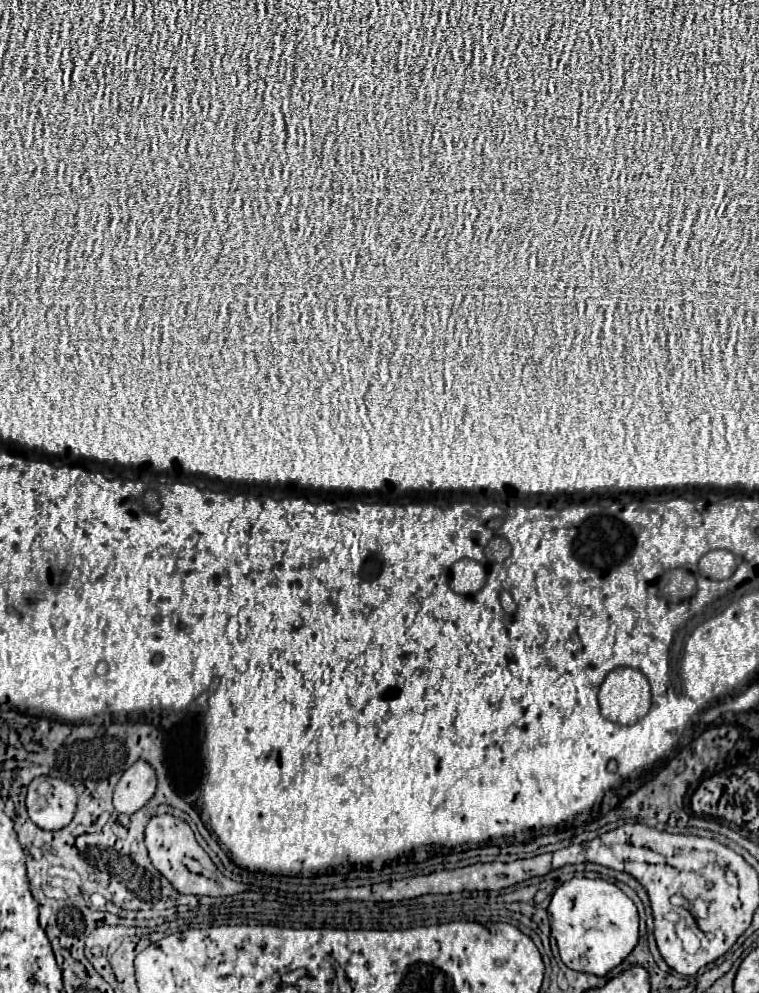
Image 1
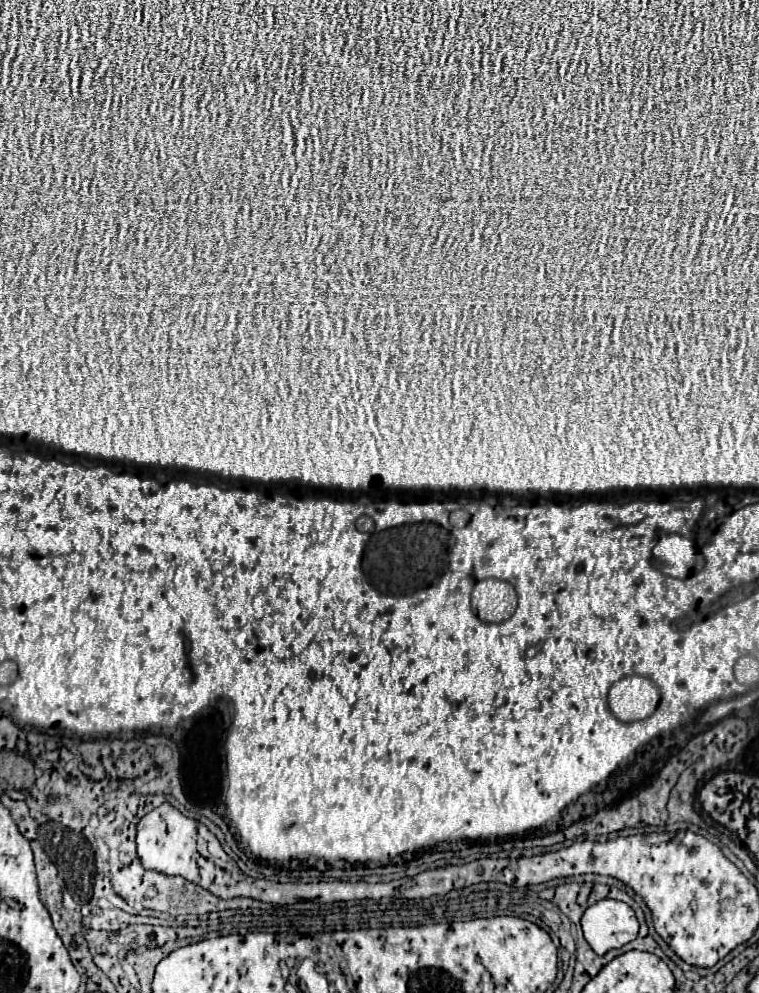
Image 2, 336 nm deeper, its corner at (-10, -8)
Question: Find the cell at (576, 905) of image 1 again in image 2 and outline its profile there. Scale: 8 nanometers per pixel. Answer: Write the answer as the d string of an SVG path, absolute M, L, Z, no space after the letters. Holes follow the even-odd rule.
M603 899L591 905L581 917L581 927L587 943L597 955L623 947L639 933L635 911L615 899Z

